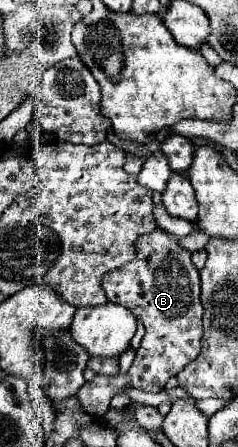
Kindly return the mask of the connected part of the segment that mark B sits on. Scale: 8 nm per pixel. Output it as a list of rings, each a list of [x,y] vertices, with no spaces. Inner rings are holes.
[[[154,229],[154,233],[138,239],[136,255],[134,255],[134,261],[130,261],[130,265],[114,273],[108,273],[102,279],[102,289],[110,303],[124,305],[146,327],[146,335],[142,337],[140,349],[136,349],[136,357],[128,371],[126,381],[140,391],[148,391],[148,393],[162,391],[166,381],[174,377],[178,371],[182,371],[200,353],[200,337],[204,331],[202,329],[202,303],[200,303],[200,277],[198,277],[198,269],[190,261],[190,251],[182,249],[178,245],[178,239],[172,233],[164,229]]]

